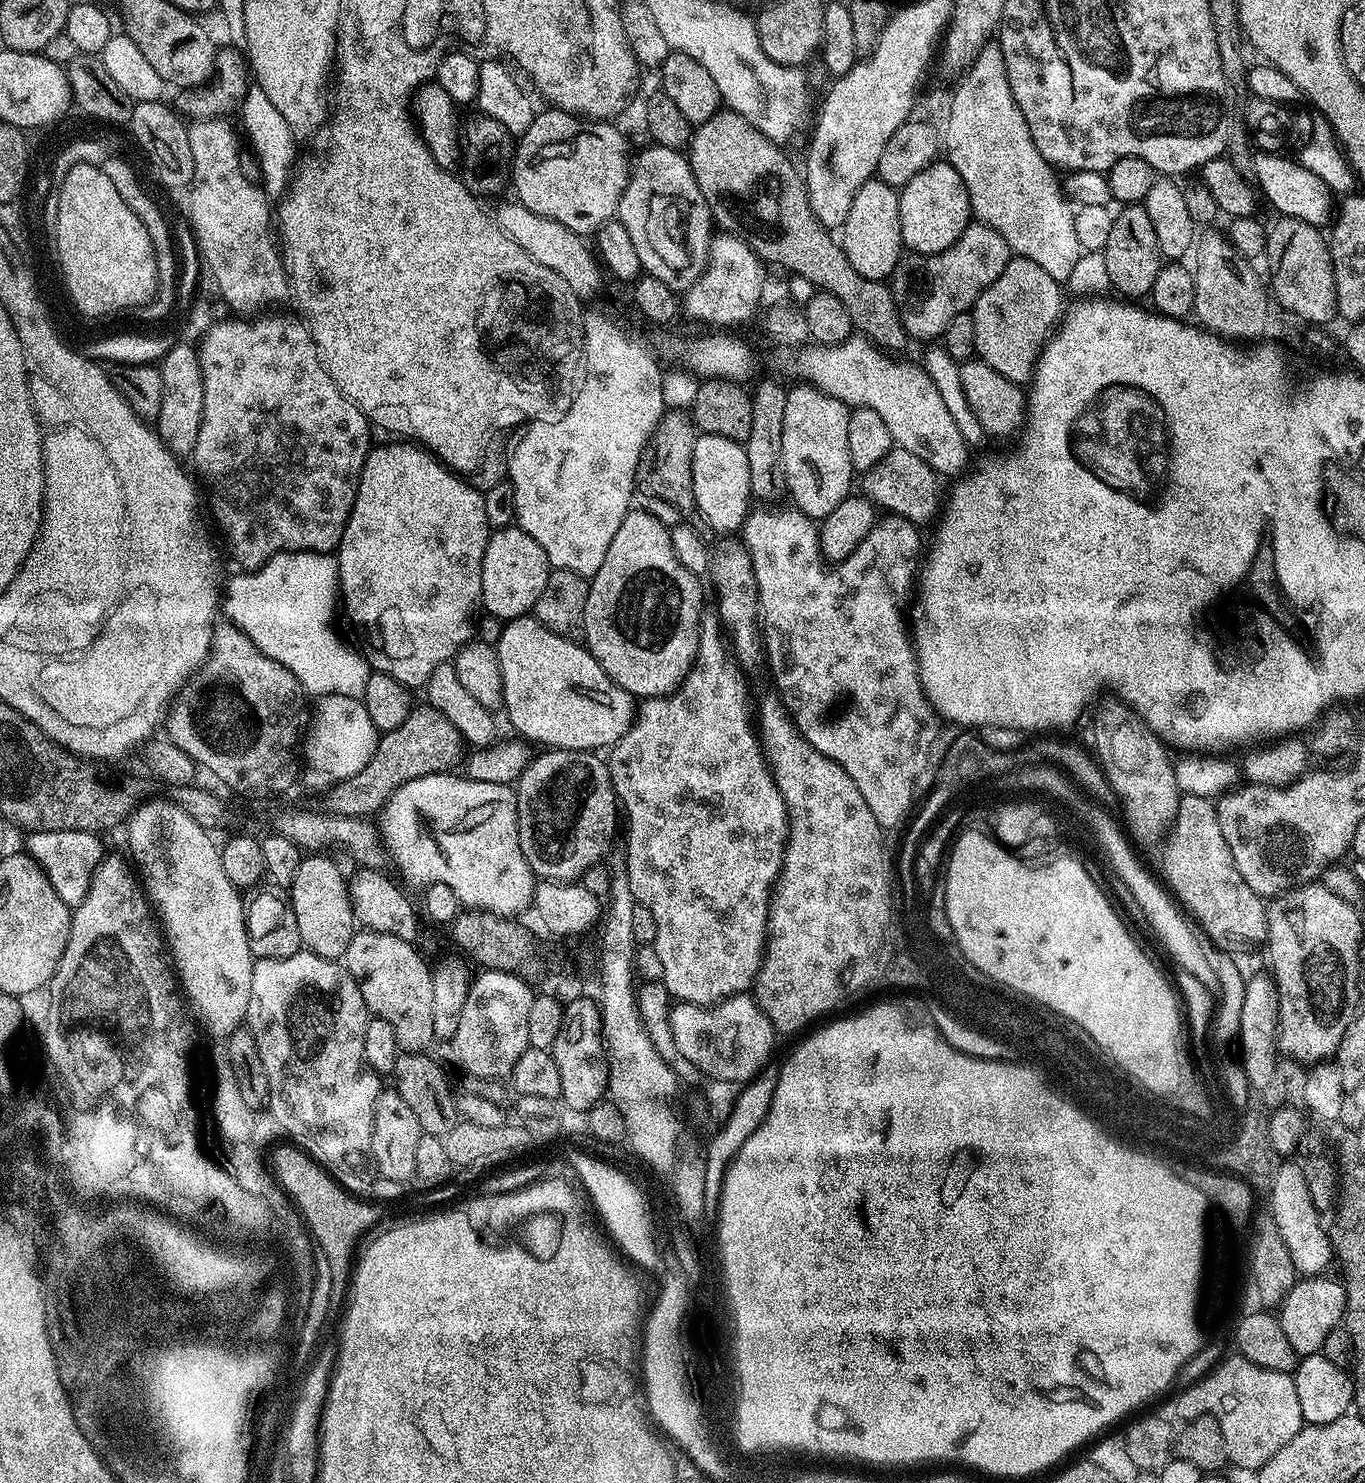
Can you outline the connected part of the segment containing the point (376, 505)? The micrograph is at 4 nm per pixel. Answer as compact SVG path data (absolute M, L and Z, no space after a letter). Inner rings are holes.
M393 442L373 447L369 451L366 462L362 466L358 494L354 498L354 506L346 522L346 530L340 539L338 563L340 566L339 595L342 597L342 608L343 611L344 608L348 611L349 618L356 623L356 628L360 631L361 638L364 639L364 648L362 647L364 659L375 671L390 674L408 689L416 690L428 681L434 666L449 663L473 635L474 617L477 615L478 605L482 600L482 558L486 554L490 527L481 492L473 488L467 479L461 478L453 469L437 460L431 452L415 443L412 444Z

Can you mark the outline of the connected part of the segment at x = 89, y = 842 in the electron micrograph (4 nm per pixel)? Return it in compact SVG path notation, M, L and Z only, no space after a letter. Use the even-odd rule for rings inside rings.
M50 830L49 832L27 833L27 855L31 856L46 874L50 886L62 898L62 902L75 910L86 898L96 867L106 855L106 849L100 845L101 837L95 832L75 832L74 830Z

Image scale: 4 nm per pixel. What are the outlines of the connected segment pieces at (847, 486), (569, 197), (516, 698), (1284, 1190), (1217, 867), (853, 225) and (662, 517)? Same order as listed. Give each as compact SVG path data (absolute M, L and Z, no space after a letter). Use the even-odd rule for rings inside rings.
M807 382L797 383L797 388L789 387L786 398L786 415L782 417L782 466L784 467L784 486L791 503L813 522L826 519L830 510L835 510L853 491L854 469L850 458L850 441L847 438L847 404L838 398L828 396L822 390L813 388Z
M560 108L537 111L528 129L514 144L510 188L516 191L515 199L534 210L534 214L554 218L554 222L562 222L562 226L570 226L570 230L581 234L595 233L616 216L616 207L630 175L628 144L614 125L612 122L577 118Z
M535 615L520 616L507 621L495 645L498 662L502 670L502 690L504 691L503 711L508 711L512 728L525 741L538 740L553 748L572 748L576 752L607 749L619 742L628 733L628 727L636 719L638 711L634 697L622 690L598 666L598 662L588 653L587 647L576 640L567 640L542 626Z
M1284 1162L1271 1173L1272 1180L1272 1217L1271 1223L1277 1228L1282 1242L1289 1251L1290 1261L1297 1273L1304 1278L1316 1278L1331 1260L1334 1260L1332 1241L1328 1238L1325 1225L1320 1225L1321 1213L1311 1200L1310 1189L1303 1176L1301 1165L1296 1162Z
M1181 795L1176 820L1163 848L1163 883L1182 905L1183 911L1195 921L1199 931L1205 937L1209 936L1208 940L1213 945L1235 953L1259 949L1267 941L1268 910L1265 901L1254 894L1246 882L1242 882L1242 874L1238 874L1234 866L1230 846L1226 846L1226 838L1222 838L1222 826L1218 826L1216 806L1211 799Z
M878 178L867 180L850 202L850 214L838 236L846 258L862 278L887 281L905 251L900 225L900 194Z
M665 411L656 423L656 430L650 437L650 447L642 463L636 468L634 492L638 497L639 507L669 526L681 523L696 506L692 459L697 435L698 429L687 411Z

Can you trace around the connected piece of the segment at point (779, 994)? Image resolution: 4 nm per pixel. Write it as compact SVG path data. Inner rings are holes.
M771 694L760 704L760 730L758 726L758 743L760 750L764 755L769 772L772 773L772 781L776 783L777 789L782 796L782 802L788 811L788 836L787 843L784 846L784 863L782 865L782 882L784 880L784 936L769 935L766 940L766 951L762 956L760 969L756 974L754 981L754 999L764 1012L764 1017L771 1022L773 1029L777 1033L796 1032L799 1033L806 1026L806 1022L817 1020L819 1016L827 1016L833 1010L845 1003L847 998L857 995L859 988L864 988L872 980L872 975L877 975L878 962L876 959L882 956L884 948L883 935L885 933L885 888L887 883L887 859L884 856L884 849L888 846L886 843L885 829L880 827L879 822L870 814L870 806L866 806L866 798L862 798L862 793L858 791L858 786L854 786L854 778L838 766L826 754L814 750L810 742L802 735L796 724L788 715L787 708L784 707L784 701L779 695Z

